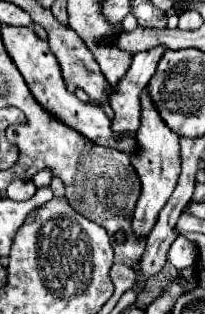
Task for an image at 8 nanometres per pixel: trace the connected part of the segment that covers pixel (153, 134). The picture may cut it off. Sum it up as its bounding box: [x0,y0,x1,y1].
[131,90,181,238]

